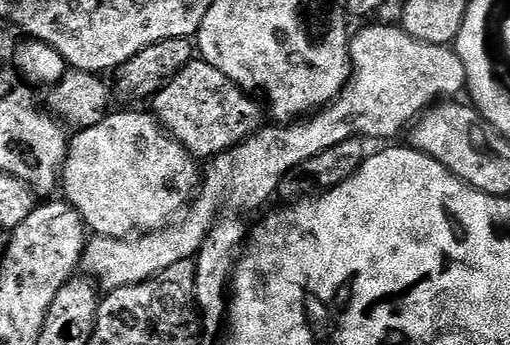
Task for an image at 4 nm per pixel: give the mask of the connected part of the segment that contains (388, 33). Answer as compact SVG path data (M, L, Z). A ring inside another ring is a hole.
M370 24L358 33L355 31L350 38L350 80L331 104L313 113L309 118L302 118L285 126L259 127L253 136L240 142L235 148L213 157L201 173L200 187L189 205L190 217L187 220L179 219L156 232L148 232L137 238L114 240L110 236L91 235L86 241L86 248L80 253L82 268L87 272L83 273L103 293L115 292L117 288L129 284L152 280L164 270L176 266L176 262L197 257L202 243L219 217L225 213L222 212L225 208L231 208L234 211L231 213L242 214L238 212L250 212L253 208L264 207L270 199L275 199L283 178L290 175L296 166L308 162L308 158L316 158L316 154L337 146L339 142L348 142L355 138L365 138L367 141L393 141L390 139L400 135L402 131L403 135L427 108L439 103L443 98L457 97L454 95L458 91L461 93L465 87L464 66L453 47L432 46L428 42L420 42L412 38L412 34L408 34L402 27L394 25L393 28L390 24Z

